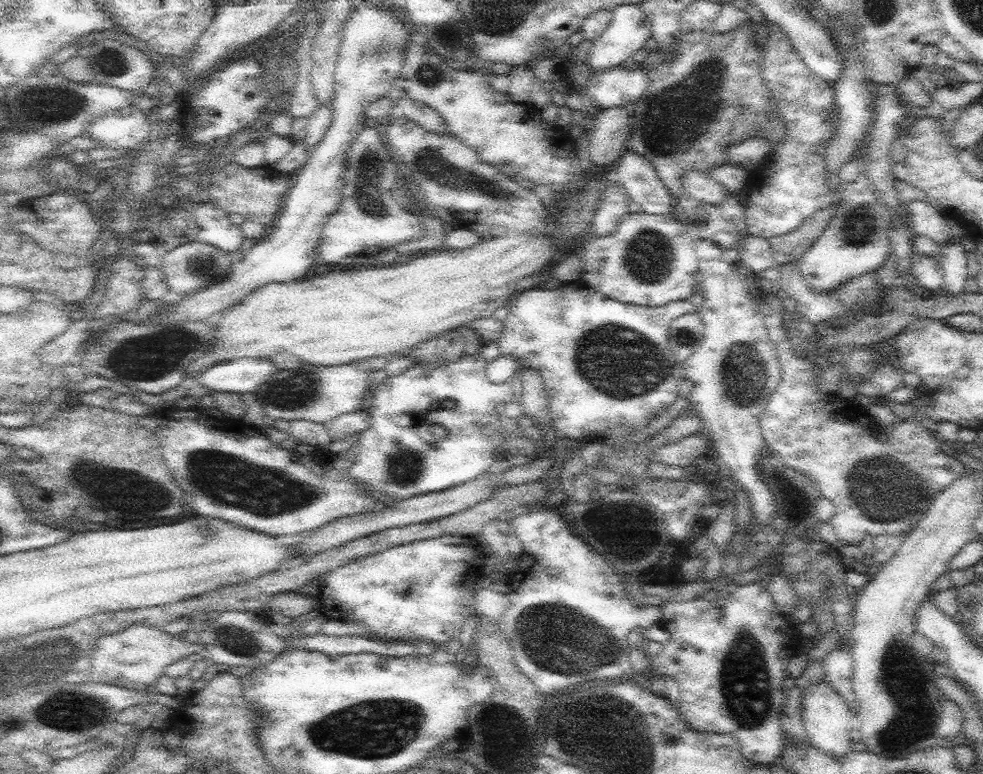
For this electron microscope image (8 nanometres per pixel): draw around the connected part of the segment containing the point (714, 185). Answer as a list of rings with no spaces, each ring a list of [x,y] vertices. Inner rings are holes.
[[[692,169],[683,176],[683,194],[694,197],[700,202],[720,204],[729,197],[729,190],[725,189],[712,175],[699,169]]]

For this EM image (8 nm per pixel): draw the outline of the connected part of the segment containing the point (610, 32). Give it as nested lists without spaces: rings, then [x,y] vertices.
[[[623,4],[616,10],[613,10],[608,28],[593,42],[593,47],[586,61],[592,66],[595,74],[603,70],[610,70],[622,64],[622,62],[632,59],[634,54],[645,46],[646,41],[651,36],[651,22],[648,20],[642,5]]]

